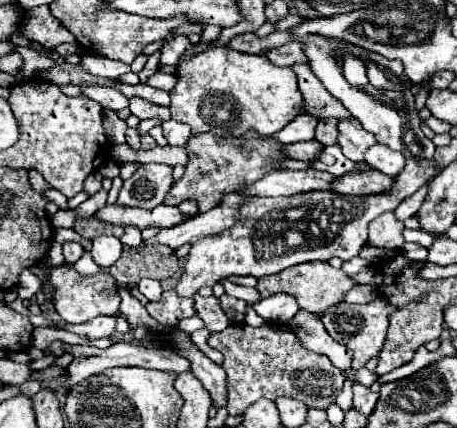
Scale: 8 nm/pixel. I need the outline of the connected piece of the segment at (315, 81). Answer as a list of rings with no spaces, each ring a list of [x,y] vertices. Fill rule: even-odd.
[[[297,64],[293,66],[295,74],[297,74],[297,80],[299,80],[299,90],[303,94],[303,100],[305,100],[305,110],[311,114],[311,116],[317,116],[317,118],[349,118],[351,112],[339,104],[327,90],[325,86],[321,84],[321,80],[311,72],[309,66],[305,64]]]

